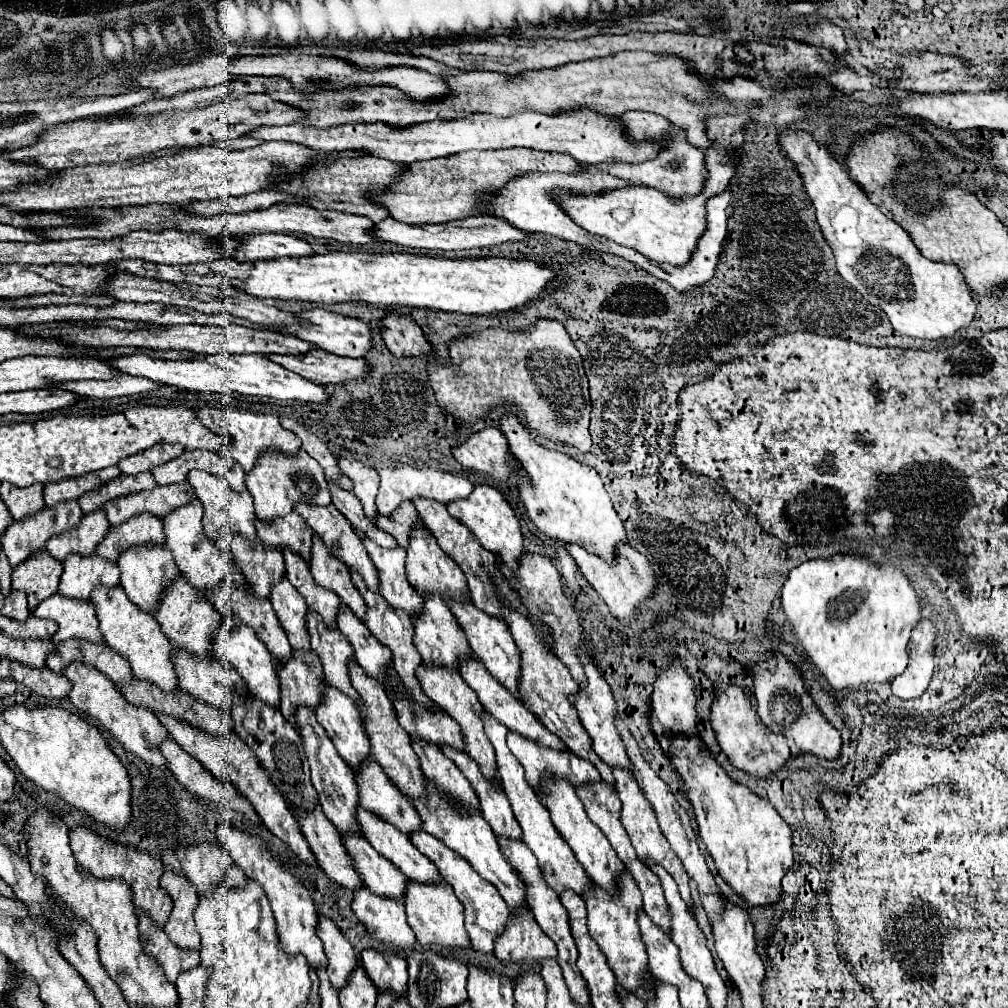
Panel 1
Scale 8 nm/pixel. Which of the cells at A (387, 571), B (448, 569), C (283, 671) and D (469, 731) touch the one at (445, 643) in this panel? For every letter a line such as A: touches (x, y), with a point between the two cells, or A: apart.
A: touches (421, 609)
B: touches (436, 595)
C: apart
D: touches (439, 665)

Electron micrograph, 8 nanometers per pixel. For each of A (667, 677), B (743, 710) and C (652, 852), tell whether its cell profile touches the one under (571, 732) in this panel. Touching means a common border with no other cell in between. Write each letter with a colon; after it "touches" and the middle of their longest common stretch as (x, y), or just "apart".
A: apart
B: apart
C: touches (613, 776)

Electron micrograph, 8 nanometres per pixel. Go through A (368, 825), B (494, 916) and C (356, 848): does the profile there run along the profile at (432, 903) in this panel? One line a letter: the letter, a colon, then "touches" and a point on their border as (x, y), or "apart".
A: touches (423, 881)
B: touches (463, 910)
C: touches (404, 889)

